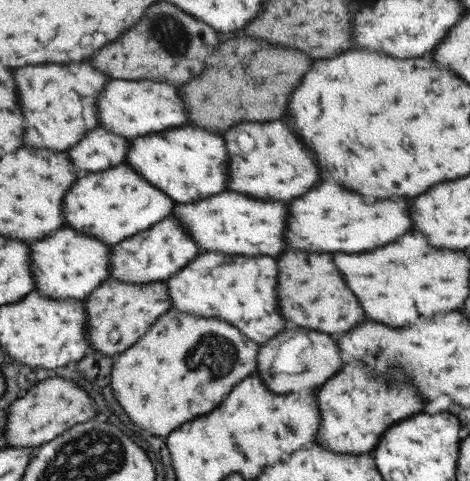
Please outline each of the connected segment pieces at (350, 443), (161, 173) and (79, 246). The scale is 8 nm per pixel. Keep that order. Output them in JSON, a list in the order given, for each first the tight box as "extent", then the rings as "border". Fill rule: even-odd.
[{"extent":[316,363,424,454],"border":[[[364,363],[344,365],[316,392],[317,407],[322,416],[317,442],[336,453],[362,454],[378,444],[378,438],[396,422],[424,410],[424,398],[412,384],[378,380]]]},{"extent":[126,126,230,204],"border":[[[182,126],[136,137],[130,141],[126,162],[176,202],[190,204],[226,190],[226,182],[230,178],[230,156],[222,134],[218,136],[218,133],[196,126]]]},{"extent":[30,228,112,299],"border":[[[62,228],[54,236],[48,236],[46,240],[40,240],[32,246],[30,258],[34,262],[36,274],[34,282],[38,282],[34,290],[50,294],[48,297],[52,299],[84,299],[110,277],[110,254],[112,246],[96,240],[94,236],[82,234],[72,228]]]}]

